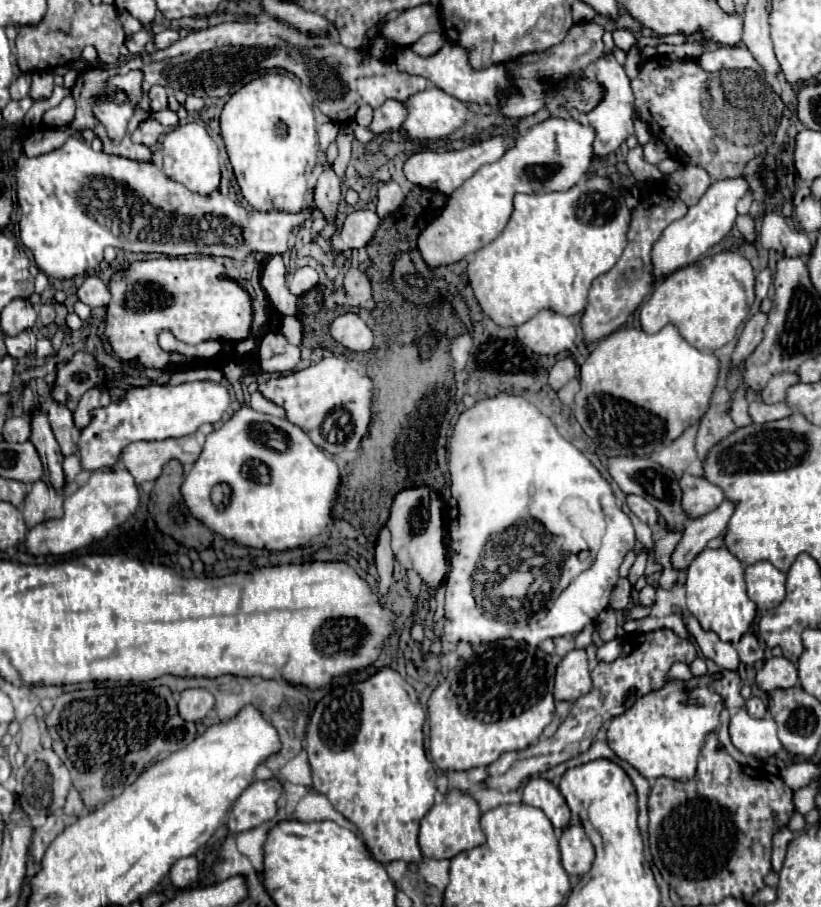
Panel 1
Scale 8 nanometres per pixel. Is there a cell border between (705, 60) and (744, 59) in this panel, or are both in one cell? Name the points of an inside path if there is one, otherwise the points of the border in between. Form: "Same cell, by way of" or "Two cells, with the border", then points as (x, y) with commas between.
Same cell, by way of (728, 59), (741, 62)

